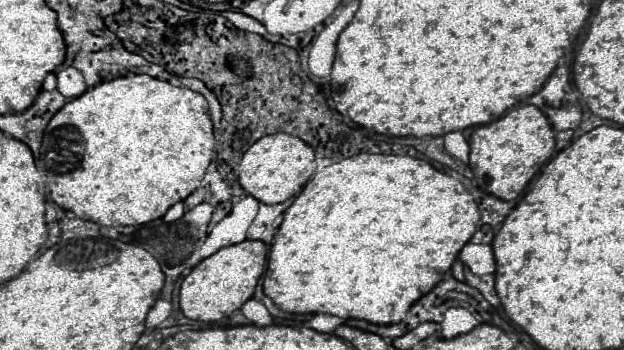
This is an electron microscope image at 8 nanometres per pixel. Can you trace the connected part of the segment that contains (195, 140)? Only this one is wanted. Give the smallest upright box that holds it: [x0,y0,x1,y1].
[37,74,218,226]

